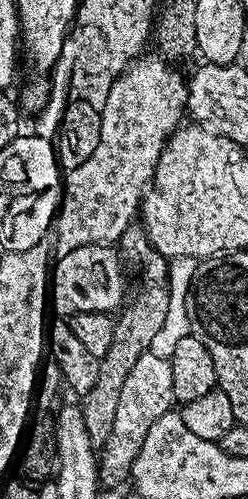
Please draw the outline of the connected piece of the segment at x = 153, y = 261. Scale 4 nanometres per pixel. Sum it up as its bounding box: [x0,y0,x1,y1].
[84,249,170,441]

